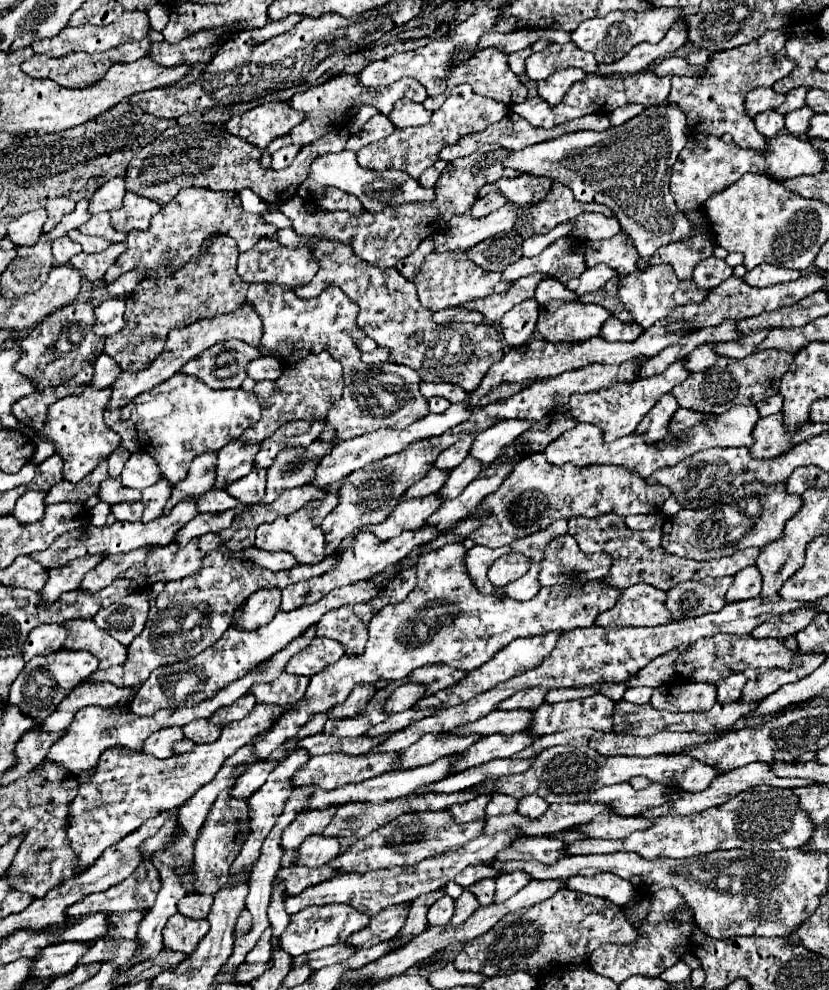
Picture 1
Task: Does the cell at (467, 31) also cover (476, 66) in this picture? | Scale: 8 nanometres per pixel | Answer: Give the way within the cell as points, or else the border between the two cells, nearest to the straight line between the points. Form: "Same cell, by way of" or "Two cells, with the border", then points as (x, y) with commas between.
Two cells, with the border (429, 97), (443, 94), (447, 90), (447, 69), (450, 69), (453, 65), (463, 64), (467, 59), (475, 56), (479, 48)

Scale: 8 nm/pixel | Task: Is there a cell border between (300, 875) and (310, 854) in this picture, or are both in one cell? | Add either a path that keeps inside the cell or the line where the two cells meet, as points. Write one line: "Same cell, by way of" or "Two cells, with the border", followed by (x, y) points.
Two cells, with the border (295, 865), (307, 866), (308, 868), (319, 868), (320, 866), (327, 865)

